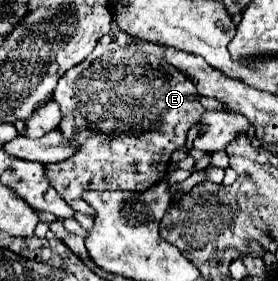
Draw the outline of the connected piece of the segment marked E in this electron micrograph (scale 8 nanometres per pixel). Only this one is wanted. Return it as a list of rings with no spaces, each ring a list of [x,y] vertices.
[[[111,28],[109,34],[97,40],[97,46],[83,62],[61,76],[53,92],[53,100],[61,108],[61,132],[65,132],[69,140],[77,140],[81,150],[61,164],[47,166],[47,178],[51,186],[73,210],[85,212],[89,216],[93,216],[93,212],[89,212],[87,204],[81,200],[81,194],[87,190],[143,192],[145,188],[151,188],[157,184],[157,180],[167,176],[171,154],[185,146],[189,128],[197,122],[201,112],[205,112],[197,98],[199,92],[193,88],[193,84],[189,84],[181,72],[169,68],[169,64],[161,60],[159,46],[135,40],[131,34]]]

